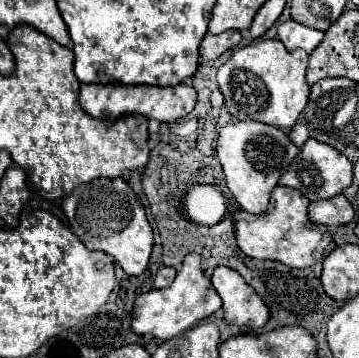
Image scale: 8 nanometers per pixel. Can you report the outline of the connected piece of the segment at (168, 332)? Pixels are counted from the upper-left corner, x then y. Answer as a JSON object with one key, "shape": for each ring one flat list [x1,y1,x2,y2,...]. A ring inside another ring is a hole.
{"shape":[[189,254,183,260,181,270,177,272,177,278,169,288,151,290,147,294,141,294,135,298,135,306,131,310,131,328,135,334,151,334,159,340,171,340,185,330,193,328,203,318,209,318,221,308,219,296,215,294,215,288,211,286,211,280,201,270,201,258,197,254]]}

